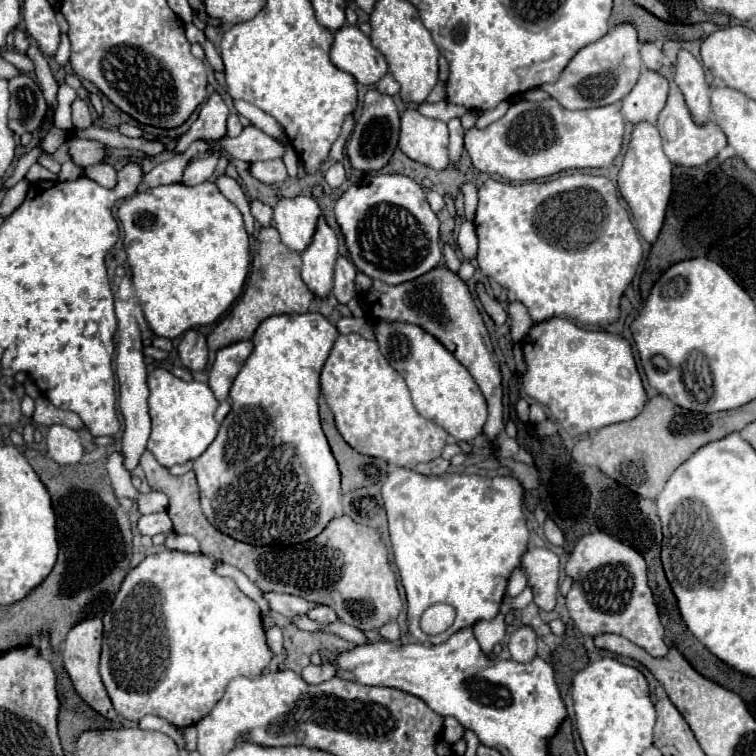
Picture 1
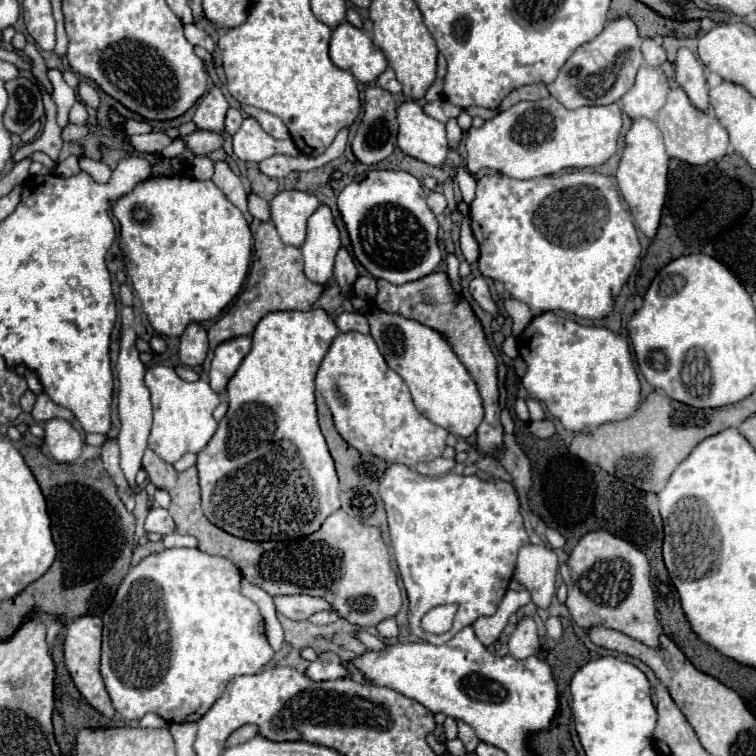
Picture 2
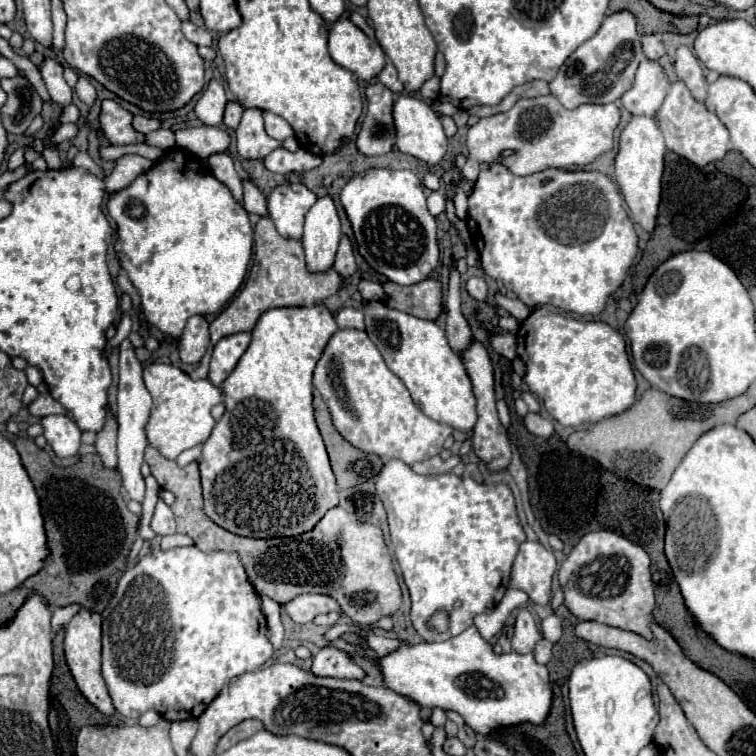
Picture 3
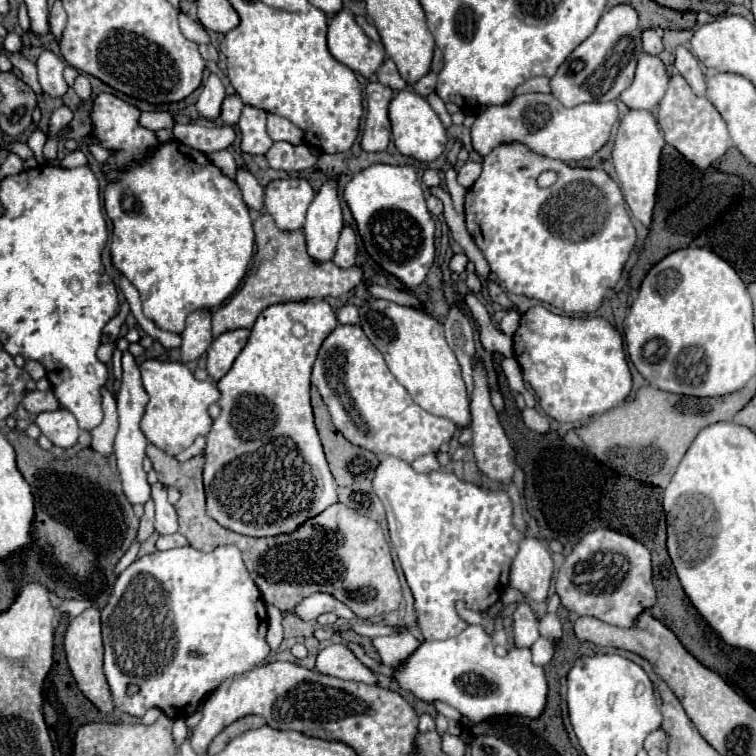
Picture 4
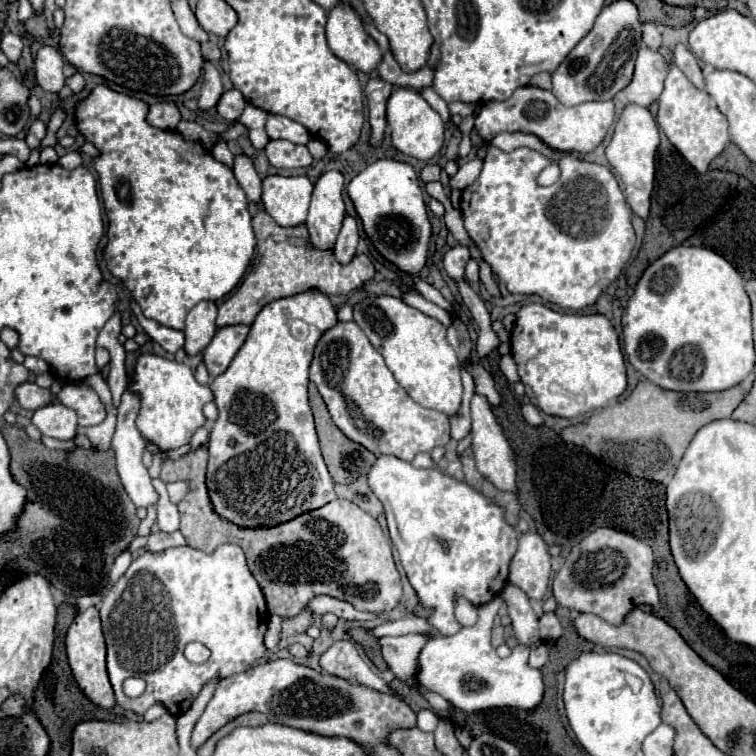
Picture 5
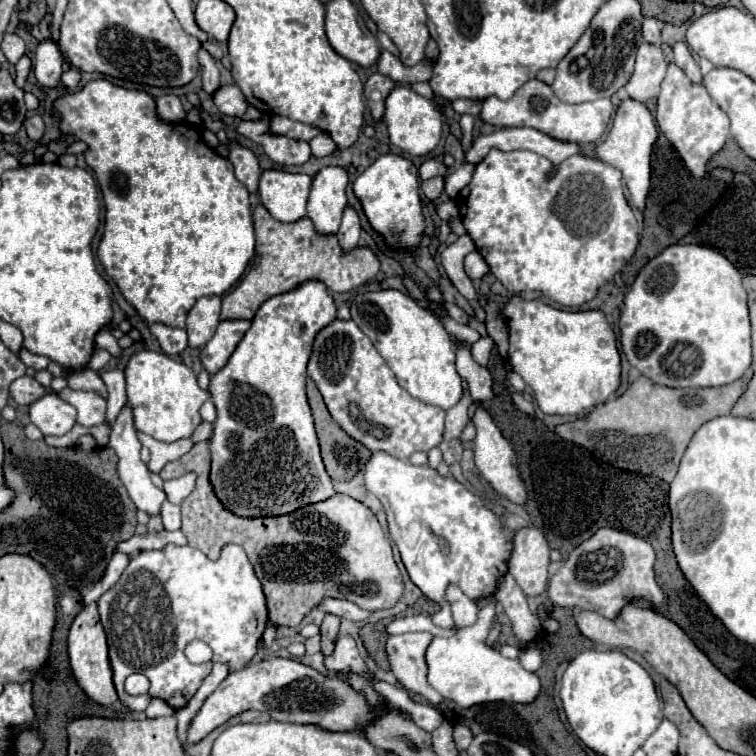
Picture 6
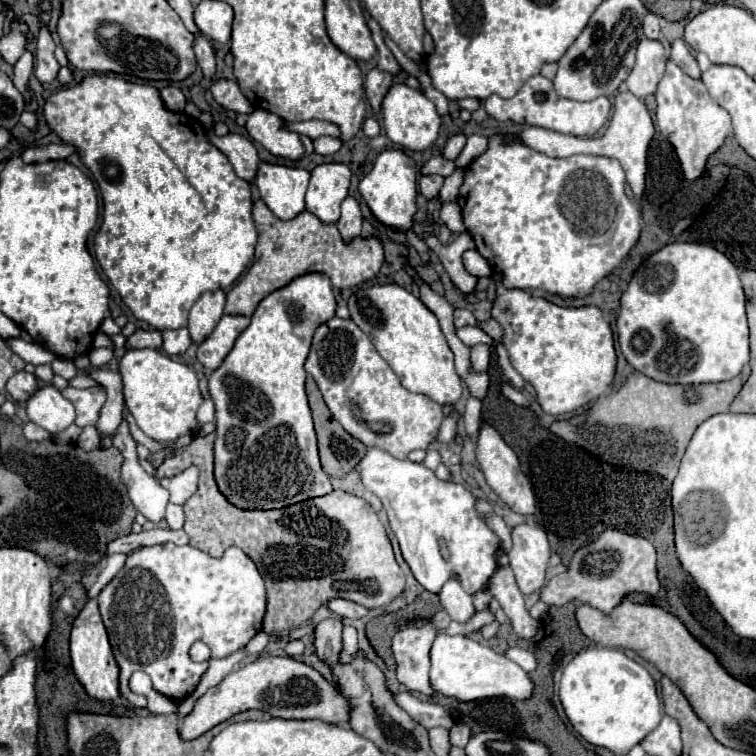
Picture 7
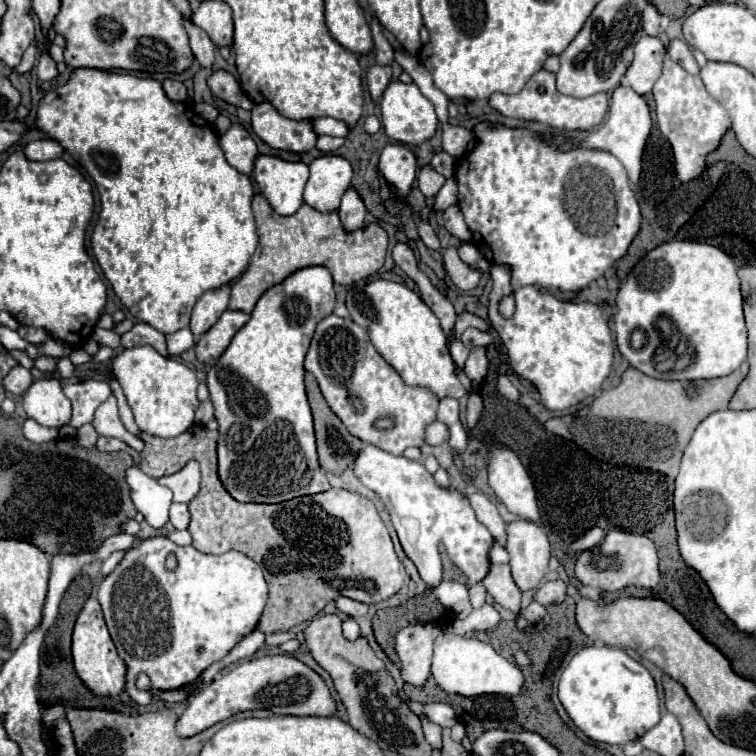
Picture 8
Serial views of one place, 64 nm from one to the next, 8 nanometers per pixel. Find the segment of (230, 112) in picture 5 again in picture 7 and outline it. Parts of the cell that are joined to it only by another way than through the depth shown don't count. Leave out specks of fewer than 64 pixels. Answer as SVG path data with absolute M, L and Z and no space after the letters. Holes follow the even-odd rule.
M214 80L210 86L210 92L218 104L222 104L228 110L250 114L252 104L246 100L246 96L240 92L238 84L234 80Z

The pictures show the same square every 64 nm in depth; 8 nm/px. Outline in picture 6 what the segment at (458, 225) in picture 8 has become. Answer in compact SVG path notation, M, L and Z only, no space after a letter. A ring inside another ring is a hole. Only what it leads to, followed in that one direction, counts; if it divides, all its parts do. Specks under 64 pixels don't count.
M448 200L448 202L444 202L444 204L438 204L438 206L436 206L436 212L438 212L438 216L440 216L442 220L446 220L446 222L452 222L452 220L460 218L454 200Z

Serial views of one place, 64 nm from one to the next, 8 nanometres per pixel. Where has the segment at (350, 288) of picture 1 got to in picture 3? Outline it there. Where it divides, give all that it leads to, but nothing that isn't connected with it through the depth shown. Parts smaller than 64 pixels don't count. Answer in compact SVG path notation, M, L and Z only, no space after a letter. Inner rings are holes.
M342 236L338 252L336 252L334 260L334 268L344 276L350 278L352 274L356 274L356 260L354 260L354 248L348 236Z

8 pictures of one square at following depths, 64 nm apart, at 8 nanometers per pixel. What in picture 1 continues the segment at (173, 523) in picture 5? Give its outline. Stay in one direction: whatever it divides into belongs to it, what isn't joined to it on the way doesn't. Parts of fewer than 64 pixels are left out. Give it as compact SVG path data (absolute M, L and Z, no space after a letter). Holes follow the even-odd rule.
M156 512L156 514L148 514L142 516L138 522L138 530L142 534L154 536L154 534L170 534L172 532L172 520L168 516L168 512Z

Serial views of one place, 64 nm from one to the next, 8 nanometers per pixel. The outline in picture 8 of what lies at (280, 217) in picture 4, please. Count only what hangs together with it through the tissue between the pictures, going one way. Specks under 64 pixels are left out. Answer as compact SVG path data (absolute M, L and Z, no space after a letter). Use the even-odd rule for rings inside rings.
M260 154L254 162L254 180L258 182L260 192L268 198L272 208L282 216L290 216L304 202L302 192L304 192L306 180L308 180L308 166L304 162L288 162L288 160L282 160L278 156Z

